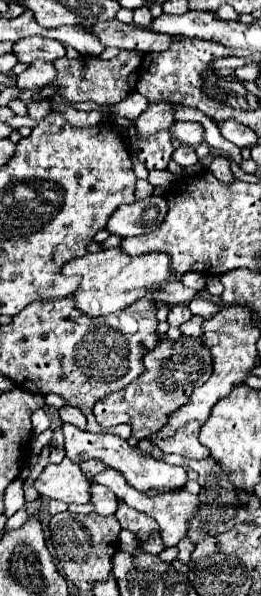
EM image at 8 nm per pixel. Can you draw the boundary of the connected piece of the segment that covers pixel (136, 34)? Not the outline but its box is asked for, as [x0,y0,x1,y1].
[88,18,170,52]

